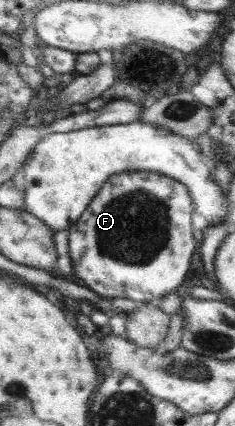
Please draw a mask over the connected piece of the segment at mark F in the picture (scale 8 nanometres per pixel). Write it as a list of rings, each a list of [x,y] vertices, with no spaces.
[[[128,171],[108,177],[90,201],[80,218],[66,229],[69,256],[74,276],[100,298],[128,298],[138,303],[150,303],[184,287],[184,282],[199,239],[194,227],[192,197],[177,180],[152,171]]]

